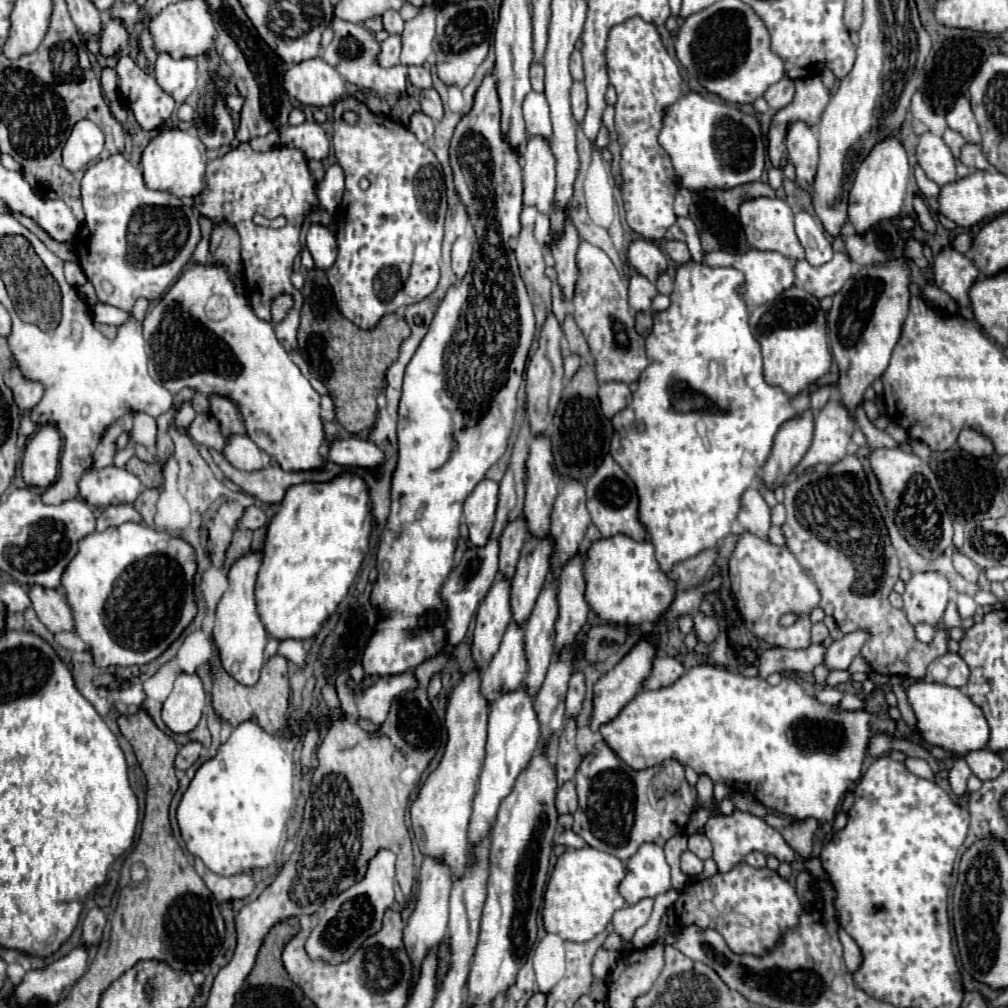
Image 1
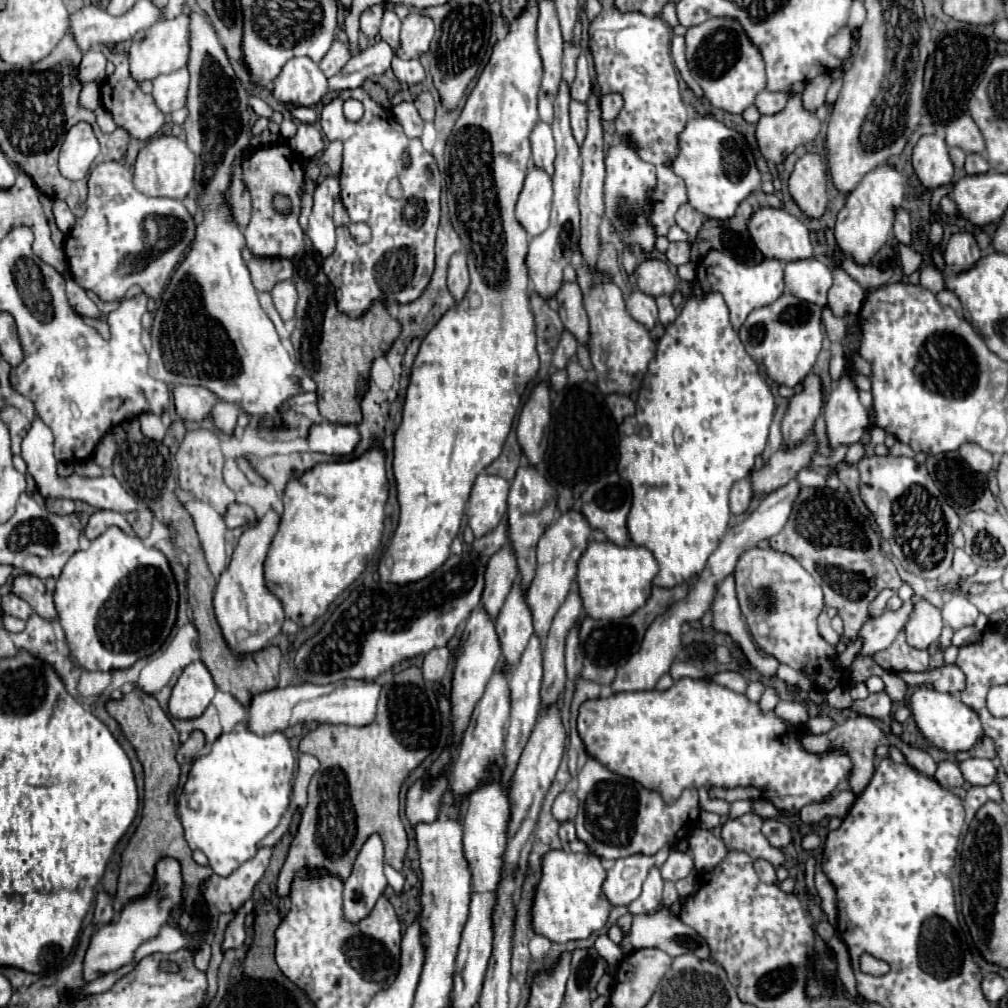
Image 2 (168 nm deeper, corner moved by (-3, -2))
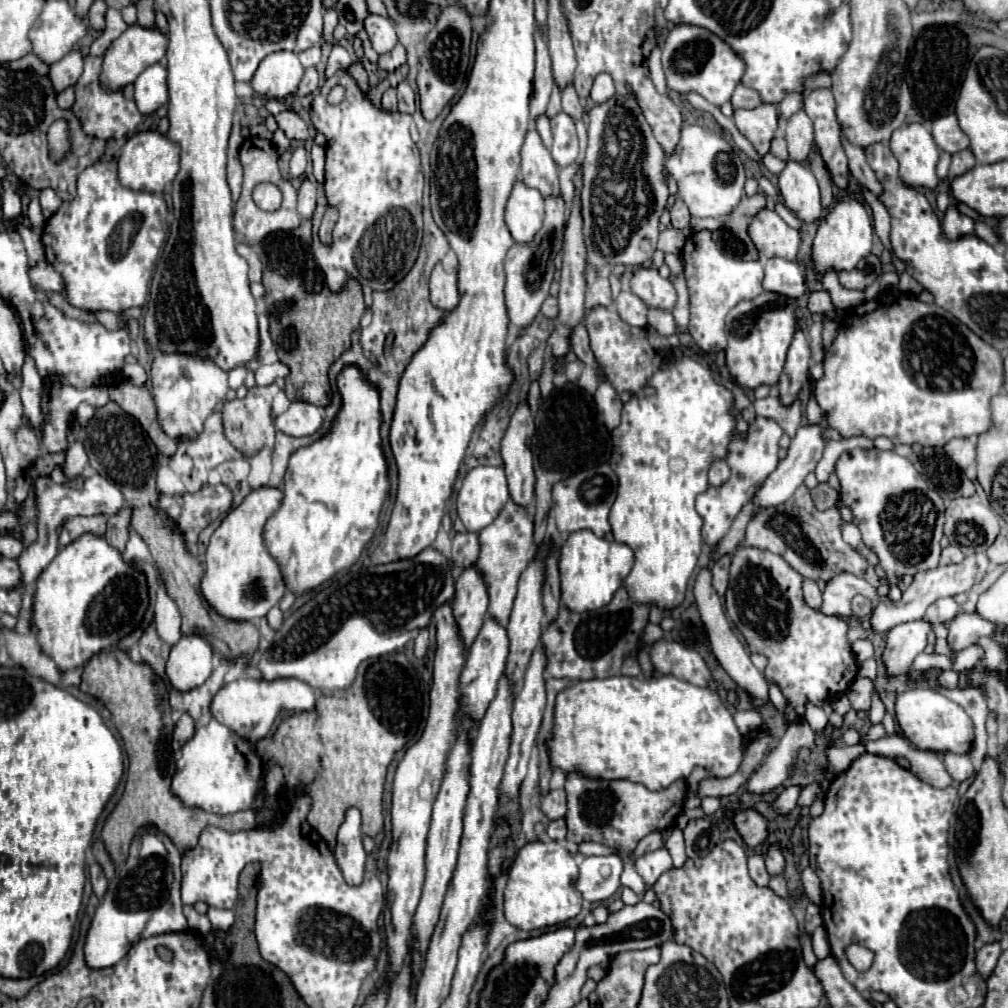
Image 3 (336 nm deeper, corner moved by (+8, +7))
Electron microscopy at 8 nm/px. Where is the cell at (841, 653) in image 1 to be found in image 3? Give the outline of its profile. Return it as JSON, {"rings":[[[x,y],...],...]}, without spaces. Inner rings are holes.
{"rings":[[[972,554],[968,556],[964,562],[960,564],[950,564],[950,566],[938,566],[934,570],[926,570],[926,572],[918,572],[912,580],[910,586],[906,586],[904,594],[902,594],[902,600],[900,602],[892,602],[890,598],[884,598],[876,604],[874,612],[872,612],[872,618],[870,618],[870,624],[876,632],[888,632],[890,628],[902,624],[902,622],[908,622],[908,620],[920,620],[926,612],[926,608],[930,604],[934,604],[938,598],[944,598],[944,596],[956,596],[960,592],[966,592],[970,590],[974,584],[978,584],[984,574],[988,572],[988,558],[986,554]]]}

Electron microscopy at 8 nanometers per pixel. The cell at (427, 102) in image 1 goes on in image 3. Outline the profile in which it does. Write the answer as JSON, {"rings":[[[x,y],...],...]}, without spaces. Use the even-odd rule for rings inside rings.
{"rings":[[[400,82],[398,84],[398,110],[412,114],[416,104],[414,104],[414,90],[408,86],[408,82]]]}

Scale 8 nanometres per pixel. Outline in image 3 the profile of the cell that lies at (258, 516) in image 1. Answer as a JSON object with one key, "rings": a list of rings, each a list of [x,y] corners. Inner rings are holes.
{"rings":[[[224,484],[204,486],[200,492],[184,494],[180,498],[160,494],[158,508],[176,524],[176,530],[184,536],[186,544],[196,544],[198,534],[220,514],[232,506],[232,492]]]}

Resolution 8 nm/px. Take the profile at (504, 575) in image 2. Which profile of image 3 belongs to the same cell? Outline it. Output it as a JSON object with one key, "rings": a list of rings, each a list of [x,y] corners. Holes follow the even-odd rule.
{"rings":[[[470,566],[460,574],[456,582],[456,596],[452,600],[452,614],[456,616],[458,632],[460,638],[464,640],[466,652],[484,624],[486,610],[488,610],[486,582],[482,574],[474,566]]]}

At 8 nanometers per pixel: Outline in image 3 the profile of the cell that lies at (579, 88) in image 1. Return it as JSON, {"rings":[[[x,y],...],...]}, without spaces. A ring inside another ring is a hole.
{"rings":[[[560,112],[550,122],[552,122],[552,134],[554,134],[554,144],[550,148],[550,154],[560,168],[566,168],[578,156],[578,136],[576,136],[574,120],[568,114]]]}

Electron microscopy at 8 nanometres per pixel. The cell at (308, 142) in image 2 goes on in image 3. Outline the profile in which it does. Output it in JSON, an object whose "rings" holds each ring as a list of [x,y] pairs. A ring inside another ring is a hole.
{"rings":[[[282,112],[276,116],[276,122],[288,140],[306,140],[308,138],[308,126],[296,112]]]}

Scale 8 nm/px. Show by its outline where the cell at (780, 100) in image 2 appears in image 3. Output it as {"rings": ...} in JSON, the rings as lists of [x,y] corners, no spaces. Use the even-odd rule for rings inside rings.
{"rings":[[[738,84],[736,90],[734,90],[734,94],[732,94],[732,98],[730,98],[730,104],[734,108],[746,108],[746,110],[750,110],[750,108],[760,106],[762,100],[760,100],[758,92],[754,92],[752,88],[746,88],[746,86]]]}

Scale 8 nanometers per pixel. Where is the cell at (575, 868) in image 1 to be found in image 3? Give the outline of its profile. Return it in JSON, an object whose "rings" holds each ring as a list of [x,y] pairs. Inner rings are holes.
{"rings":[[[528,842],[524,844],[506,876],[504,886],[504,916],[520,930],[538,930],[546,926],[560,926],[574,918],[582,908],[582,896],[574,888],[578,878],[578,864],[574,856],[558,842]]]}

